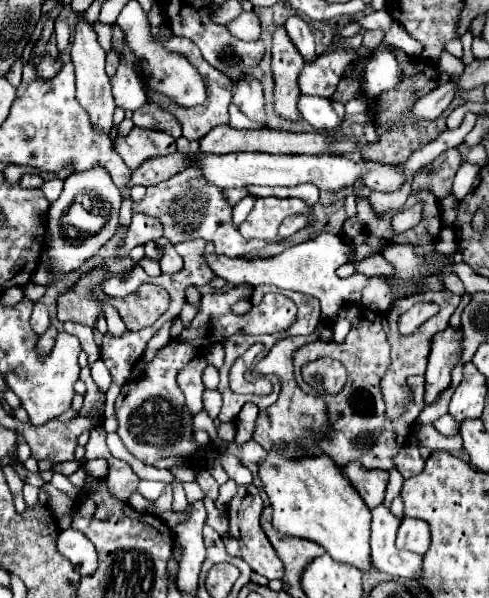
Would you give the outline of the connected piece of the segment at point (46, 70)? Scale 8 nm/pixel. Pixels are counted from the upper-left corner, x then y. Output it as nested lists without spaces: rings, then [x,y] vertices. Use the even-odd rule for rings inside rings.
[[[42,58],[40,64],[36,66],[36,72],[38,72],[38,78],[42,80],[48,80],[52,76],[56,76],[56,72],[60,72],[62,64],[58,60],[52,60],[52,58]]]

